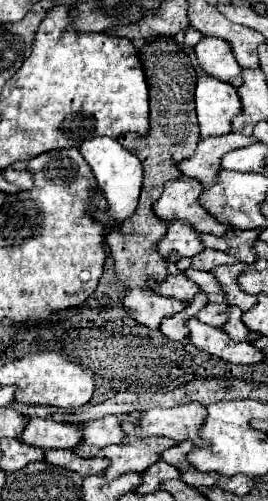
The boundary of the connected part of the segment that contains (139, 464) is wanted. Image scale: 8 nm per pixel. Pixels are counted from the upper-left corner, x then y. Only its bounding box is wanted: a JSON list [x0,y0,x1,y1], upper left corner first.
[105,438,175,480]

